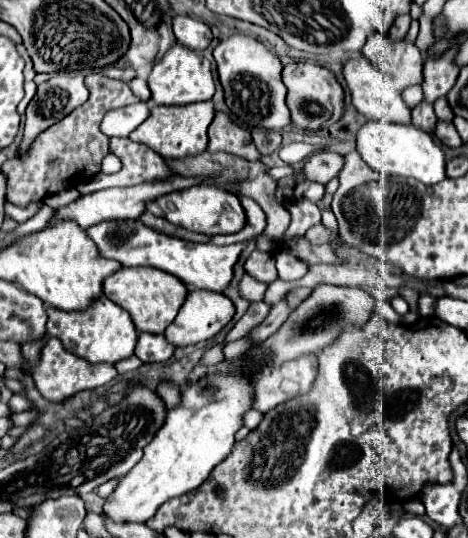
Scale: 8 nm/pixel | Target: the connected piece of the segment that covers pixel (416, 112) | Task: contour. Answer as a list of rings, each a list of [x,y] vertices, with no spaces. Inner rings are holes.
[[[419,104],[413,108],[411,112],[411,124],[427,134],[433,134],[435,124],[437,124],[437,116],[433,116],[433,104]]]

